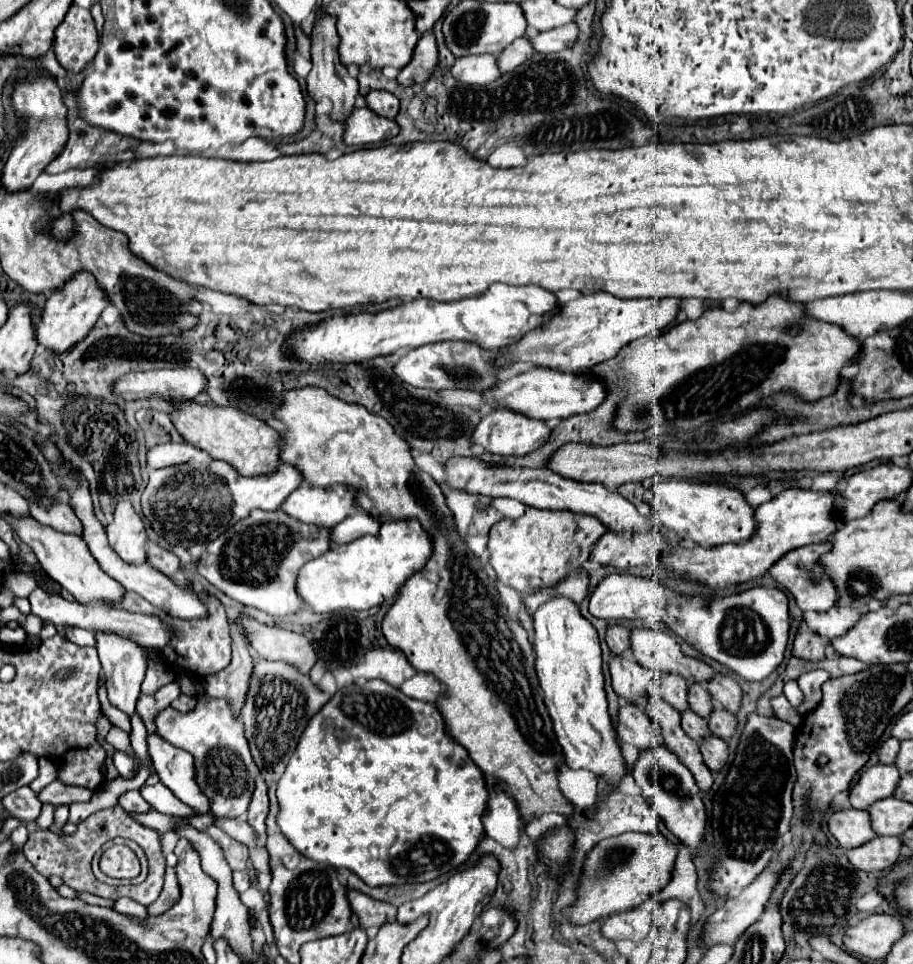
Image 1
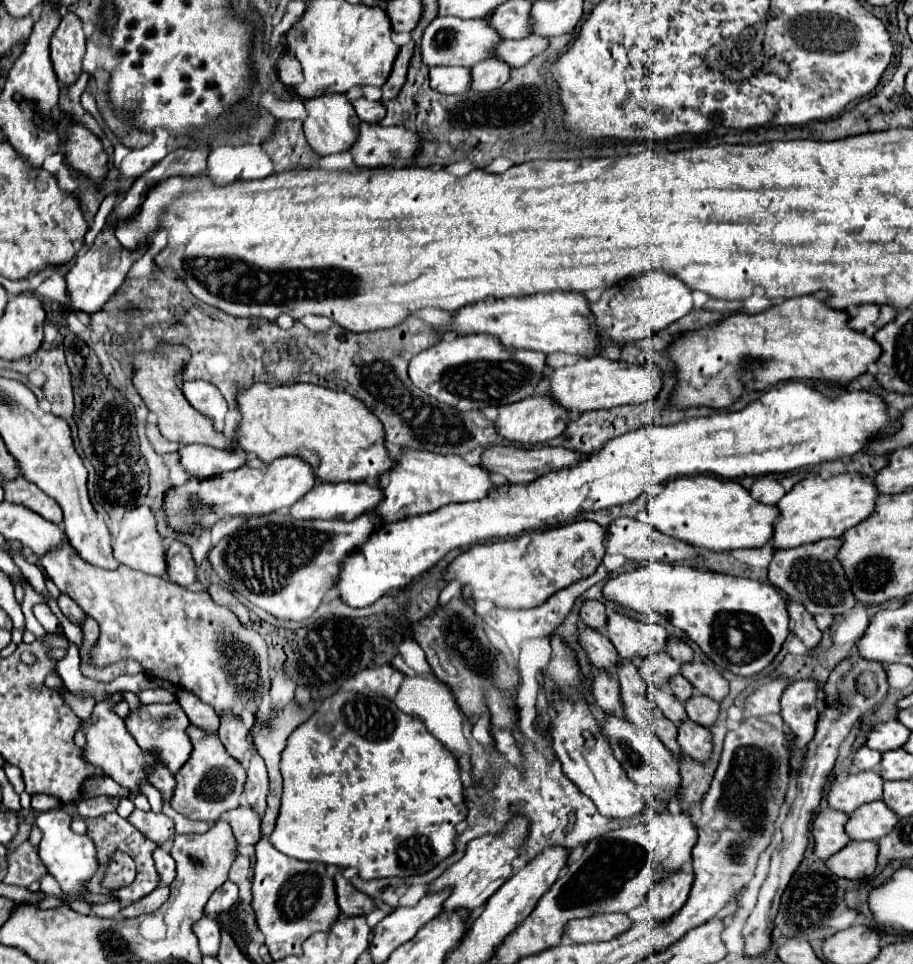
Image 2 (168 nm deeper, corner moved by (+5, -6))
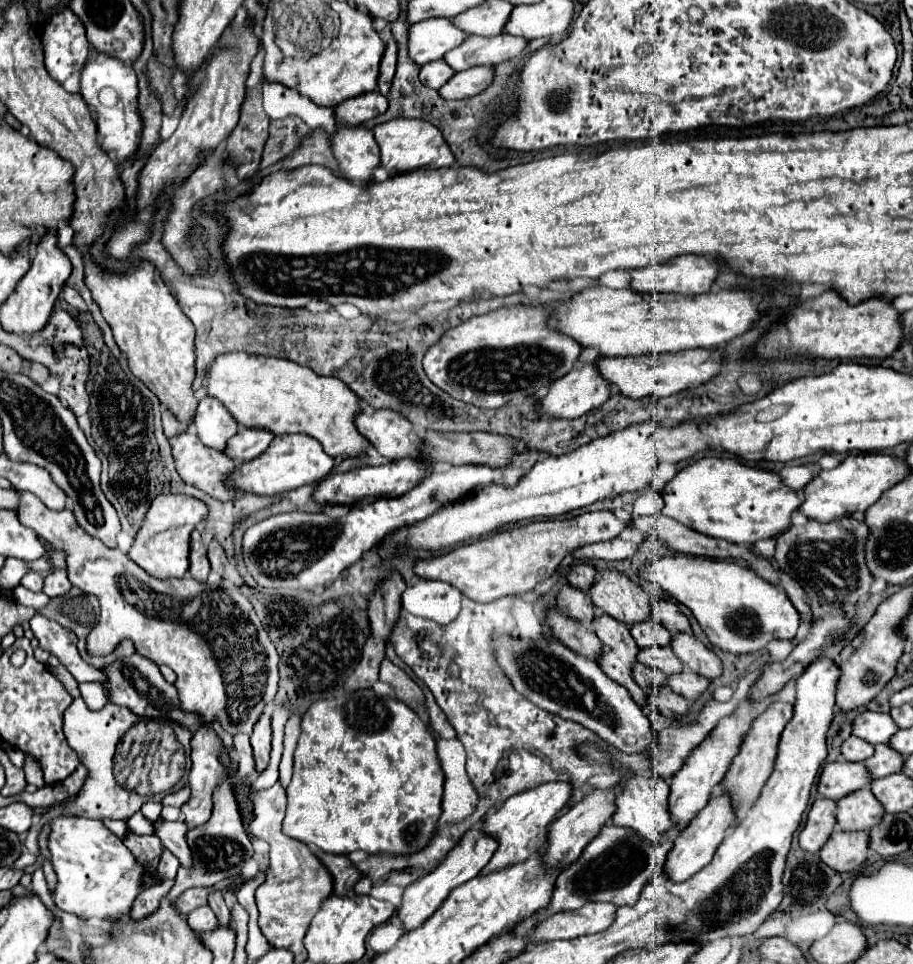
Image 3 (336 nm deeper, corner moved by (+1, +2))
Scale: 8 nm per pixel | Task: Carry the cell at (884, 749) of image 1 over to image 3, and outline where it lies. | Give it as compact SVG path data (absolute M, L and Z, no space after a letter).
M849 737L843 741L841 745L841 755L845 761L867 761L871 755L875 753L873 745L869 745L867 741L861 741L859 737Z

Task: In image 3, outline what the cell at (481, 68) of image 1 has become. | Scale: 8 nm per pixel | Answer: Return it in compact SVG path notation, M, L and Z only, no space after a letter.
M443 59L421 67L421 83L429 85L431 89L441 89L453 75L455 71Z

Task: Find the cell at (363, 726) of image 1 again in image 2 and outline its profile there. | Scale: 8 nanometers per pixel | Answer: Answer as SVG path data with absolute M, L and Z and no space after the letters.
M337 691L335 695L327 697L321 707L301 723L287 739L287 747L281 757L281 773L283 773L283 797L281 797L281 813L277 817L275 831L271 835L271 843L285 855L301 859L301 861L321 861L325 865L357 867L363 879L381 879L381 877L409 877L409 875L423 875L431 871L437 863L447 859L455 851L455 825L465 819L467 807L463 801L463 783L459 777L457 759L445 749L423 725L421 719L405 715L395 707L393 701L379 697L379 695L363 695L351 691Z

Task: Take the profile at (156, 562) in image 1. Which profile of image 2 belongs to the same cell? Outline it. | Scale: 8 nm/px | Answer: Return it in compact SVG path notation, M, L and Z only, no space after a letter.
M175 541L169 549L167 549L167 561L169 561L169 579L177 585L183 587L191 587L193 583L197 583L197 575L195 575L195 561L191 557L191 549L189 545Z

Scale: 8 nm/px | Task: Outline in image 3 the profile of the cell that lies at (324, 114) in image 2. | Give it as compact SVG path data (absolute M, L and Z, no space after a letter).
M335 115L333 121L329 141L339 161L339 171L351 181L371 181L371 171L379 165L379 147L373 131L363 125L339 125Z

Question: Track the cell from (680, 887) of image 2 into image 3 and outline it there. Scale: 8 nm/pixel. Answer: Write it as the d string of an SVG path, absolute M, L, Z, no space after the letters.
M715 793L707 807L689 823L687 829L681 831L681 835L675 839L673 849L667 853L667 861L663 867L663 873L671 879L671 881L687 881L689 877L693 877L699 869L703 869L705 865L711 863L715 849L719 847L719 843L723 841L727 829L733 823L733 807L729 803L729 799L723 793Z

